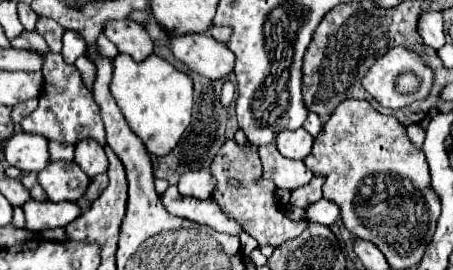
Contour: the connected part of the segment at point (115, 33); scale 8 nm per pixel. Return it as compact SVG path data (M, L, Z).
M112 20L106 24L104 32L120 52L130 54L136 62L142 62L152 54L152 38L148 36L144 26L132 20Z

